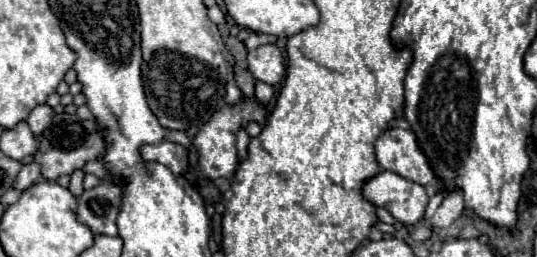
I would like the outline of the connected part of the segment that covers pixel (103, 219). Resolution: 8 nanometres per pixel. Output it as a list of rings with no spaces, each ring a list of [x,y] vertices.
[[[104,180],[100,186],[84,190],[84,194],[78,198],[78,208],[76,208],[78,222],[88,226],[94,234],[118,236],[116,200],[120,200],[120,192],[116,192],[116,188],[108,188]]]

